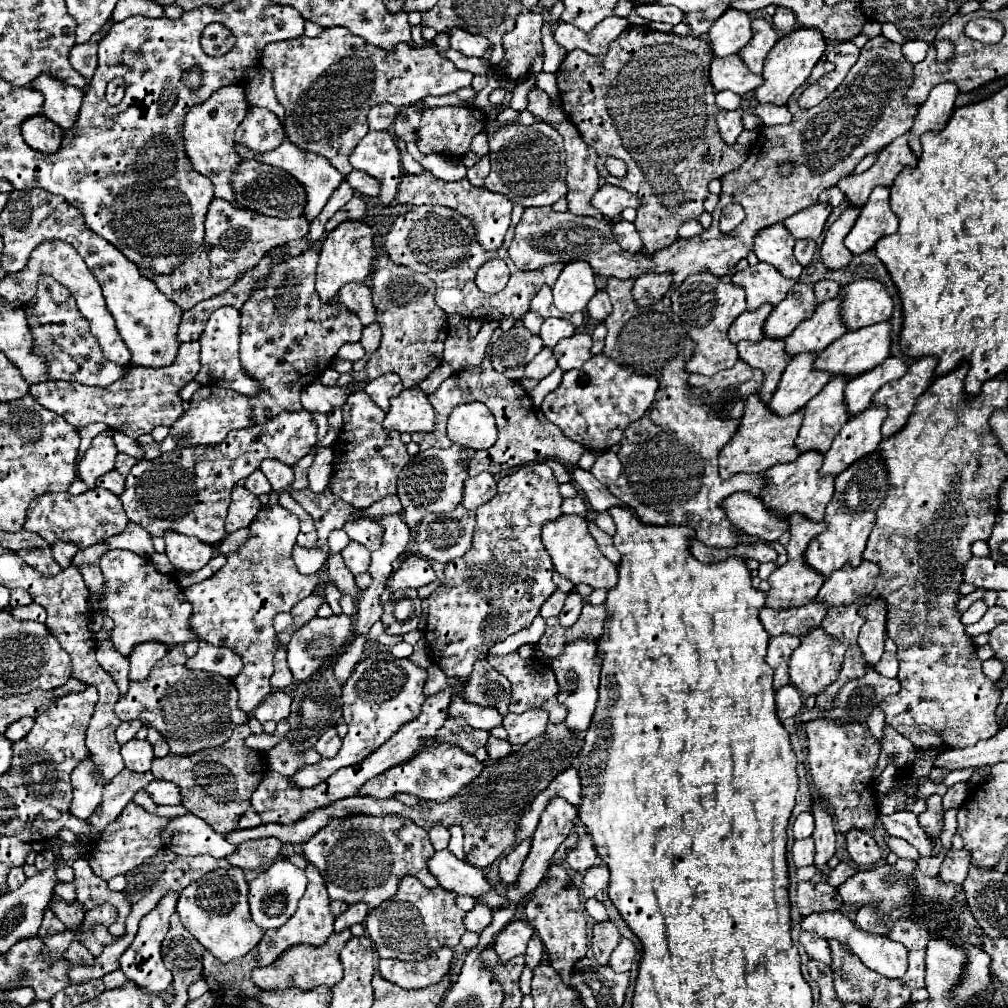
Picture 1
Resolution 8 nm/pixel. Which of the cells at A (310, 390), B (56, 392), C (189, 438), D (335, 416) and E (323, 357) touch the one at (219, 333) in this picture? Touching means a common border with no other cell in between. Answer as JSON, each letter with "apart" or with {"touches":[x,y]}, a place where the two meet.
{"A":"apart","B":{"touches":[199,359]},"C":{"touches":[227,388]},"D":"apart","E":{"touches":[241,361]}}

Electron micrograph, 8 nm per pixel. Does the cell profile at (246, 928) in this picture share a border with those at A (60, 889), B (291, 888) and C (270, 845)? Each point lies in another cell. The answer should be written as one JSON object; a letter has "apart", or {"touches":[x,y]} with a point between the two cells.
{"A":"apart","B":{"touches":[250,912]},"C":{"touches":[237,866]}}

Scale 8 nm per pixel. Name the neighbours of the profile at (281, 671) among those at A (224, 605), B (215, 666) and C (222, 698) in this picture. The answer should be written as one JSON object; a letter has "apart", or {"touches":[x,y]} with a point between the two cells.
{"A":{"touches":[273,669]},"B":"apart","C":"apart"}

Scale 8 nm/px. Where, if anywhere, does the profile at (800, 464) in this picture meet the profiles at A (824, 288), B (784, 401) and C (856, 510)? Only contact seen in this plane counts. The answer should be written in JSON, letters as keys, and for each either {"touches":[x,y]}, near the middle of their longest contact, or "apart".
{"A":"apart","B":"apart","C":{"touches":[831,498]}}

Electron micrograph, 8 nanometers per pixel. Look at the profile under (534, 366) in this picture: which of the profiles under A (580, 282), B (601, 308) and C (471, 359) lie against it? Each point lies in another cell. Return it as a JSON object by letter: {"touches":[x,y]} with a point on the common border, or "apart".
{"A":"apart","B":"apart","C":"apart"}

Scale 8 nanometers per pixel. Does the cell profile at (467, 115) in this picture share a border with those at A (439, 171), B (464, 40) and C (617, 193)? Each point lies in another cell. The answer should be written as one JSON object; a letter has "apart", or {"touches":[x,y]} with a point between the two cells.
{"A":{"touches":[435,153]},"B":"apart","C":"apart"}

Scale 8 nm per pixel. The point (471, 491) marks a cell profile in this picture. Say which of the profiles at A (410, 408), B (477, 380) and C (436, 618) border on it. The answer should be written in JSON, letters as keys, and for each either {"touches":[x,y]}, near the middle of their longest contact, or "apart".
{"A":"apart","B":{"touches":[487,472]},"C":{"touches":[490,498]}}

